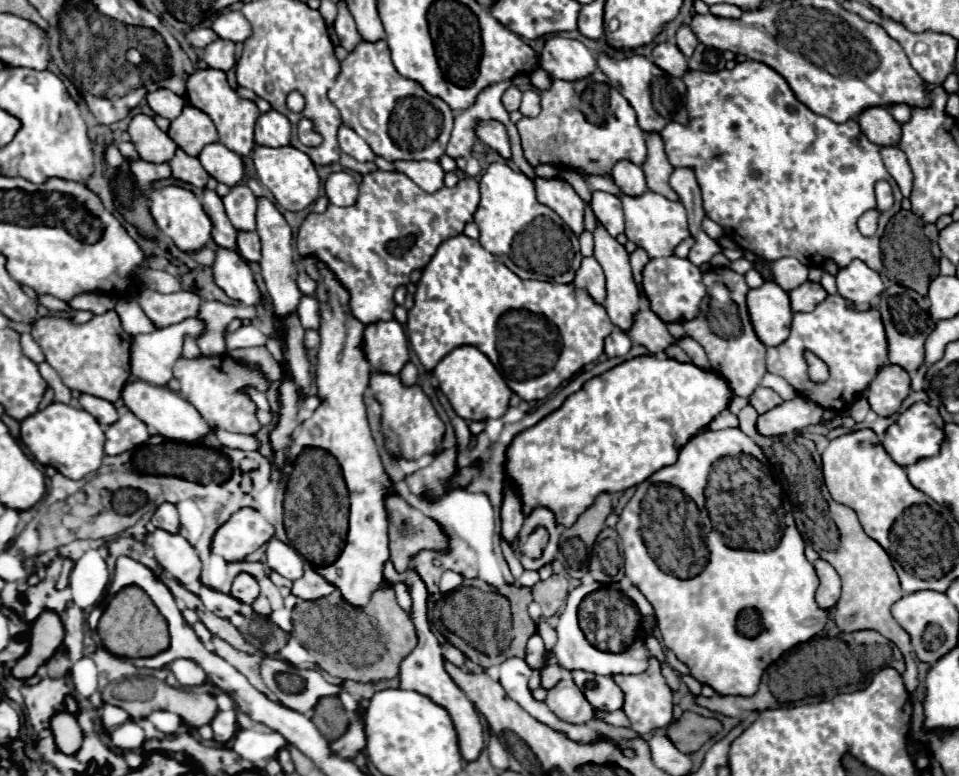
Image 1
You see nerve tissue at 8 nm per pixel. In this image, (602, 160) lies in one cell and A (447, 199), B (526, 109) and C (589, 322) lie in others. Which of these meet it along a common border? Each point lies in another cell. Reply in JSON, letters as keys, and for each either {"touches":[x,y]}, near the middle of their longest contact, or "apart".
{"A":"apart","B":{"touches":[540,108]},"C":"apart"}

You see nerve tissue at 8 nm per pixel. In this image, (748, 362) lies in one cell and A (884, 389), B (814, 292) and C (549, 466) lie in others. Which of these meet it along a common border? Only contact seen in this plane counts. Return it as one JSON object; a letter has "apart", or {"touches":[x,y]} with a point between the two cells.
{"A":"apart","B":"apart","C":{"touches":[724,380]}}

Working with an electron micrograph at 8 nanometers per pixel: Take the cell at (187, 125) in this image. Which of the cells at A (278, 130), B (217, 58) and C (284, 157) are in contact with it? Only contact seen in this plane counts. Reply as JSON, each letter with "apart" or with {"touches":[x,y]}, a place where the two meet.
{"A":"apart","B":"apart","C":"apart"}

